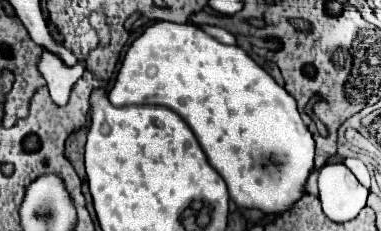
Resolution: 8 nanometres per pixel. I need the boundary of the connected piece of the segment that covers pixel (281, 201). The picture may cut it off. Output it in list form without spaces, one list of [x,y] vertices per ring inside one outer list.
[[[155,22],[129,46],[115,86],[111,104],[161,104],[177,112],[197,136],[209,164],[225,180],[231,200],[243,208],[259,208],[265,214],[283,214],[305,192],[305,180],[311,174],[315,142],[301,120],[295,98],[287,94],[247,52],[239,46],[225,46],[195,24]]]

